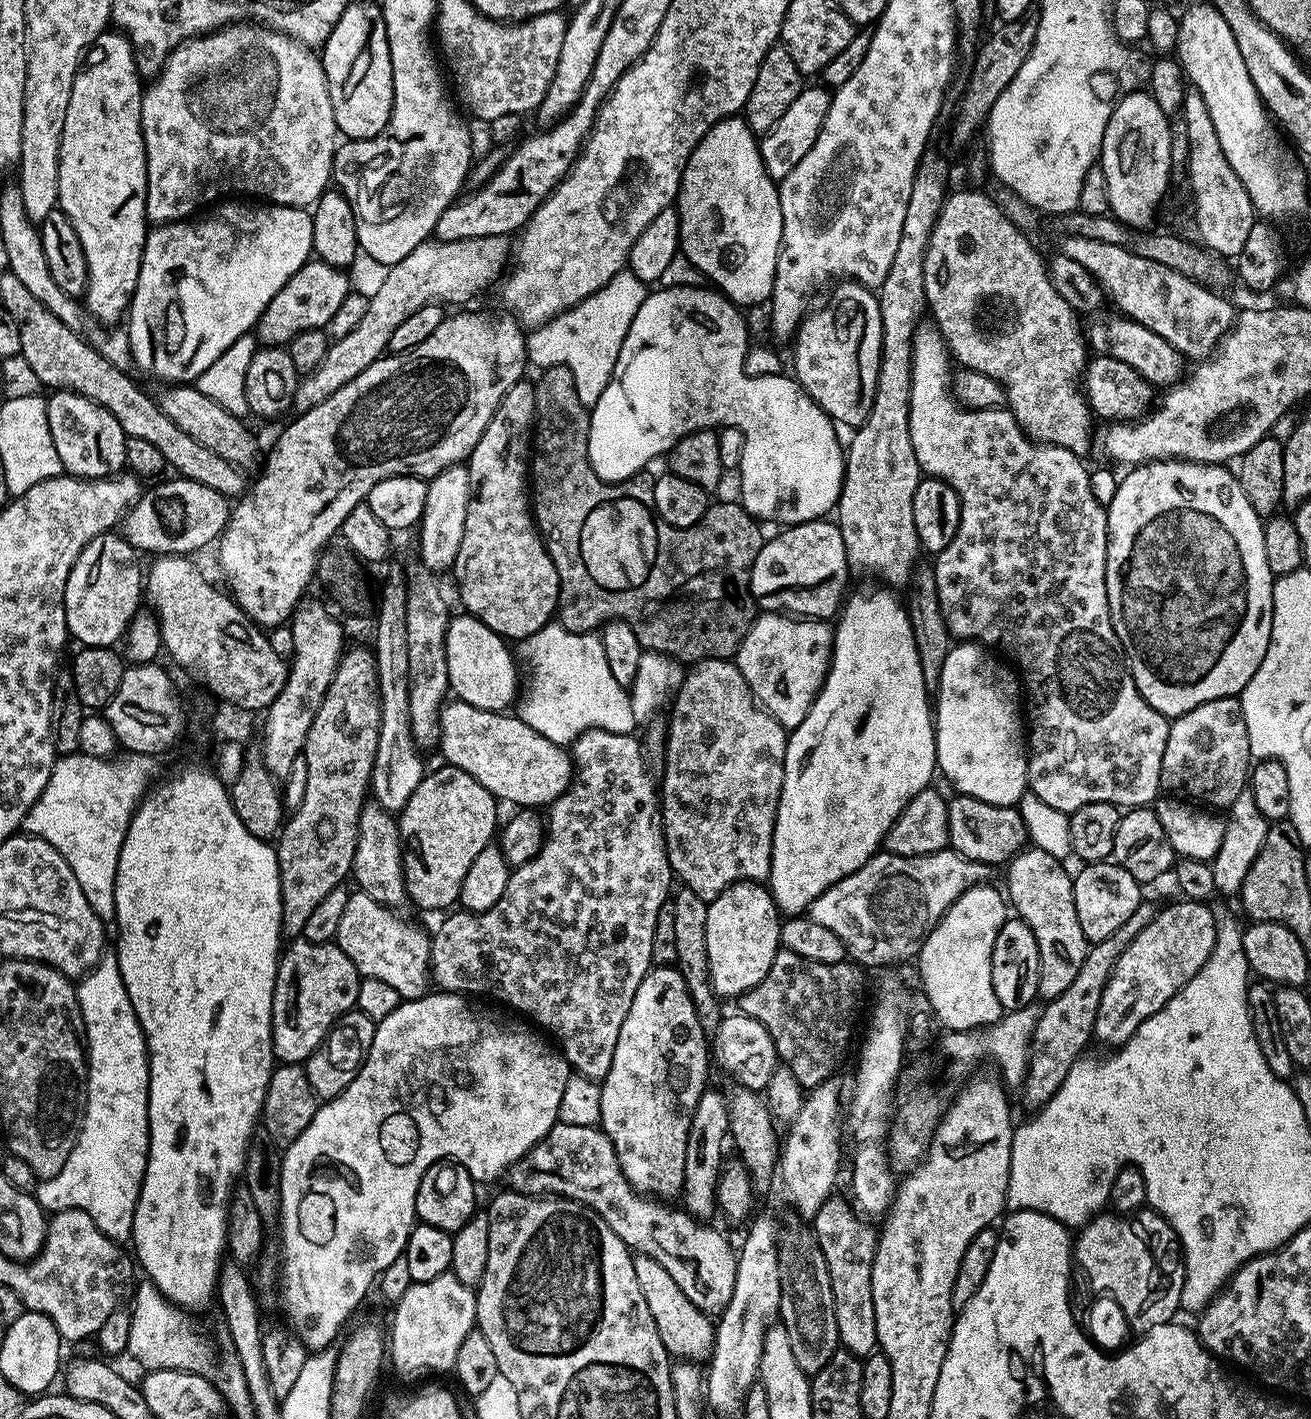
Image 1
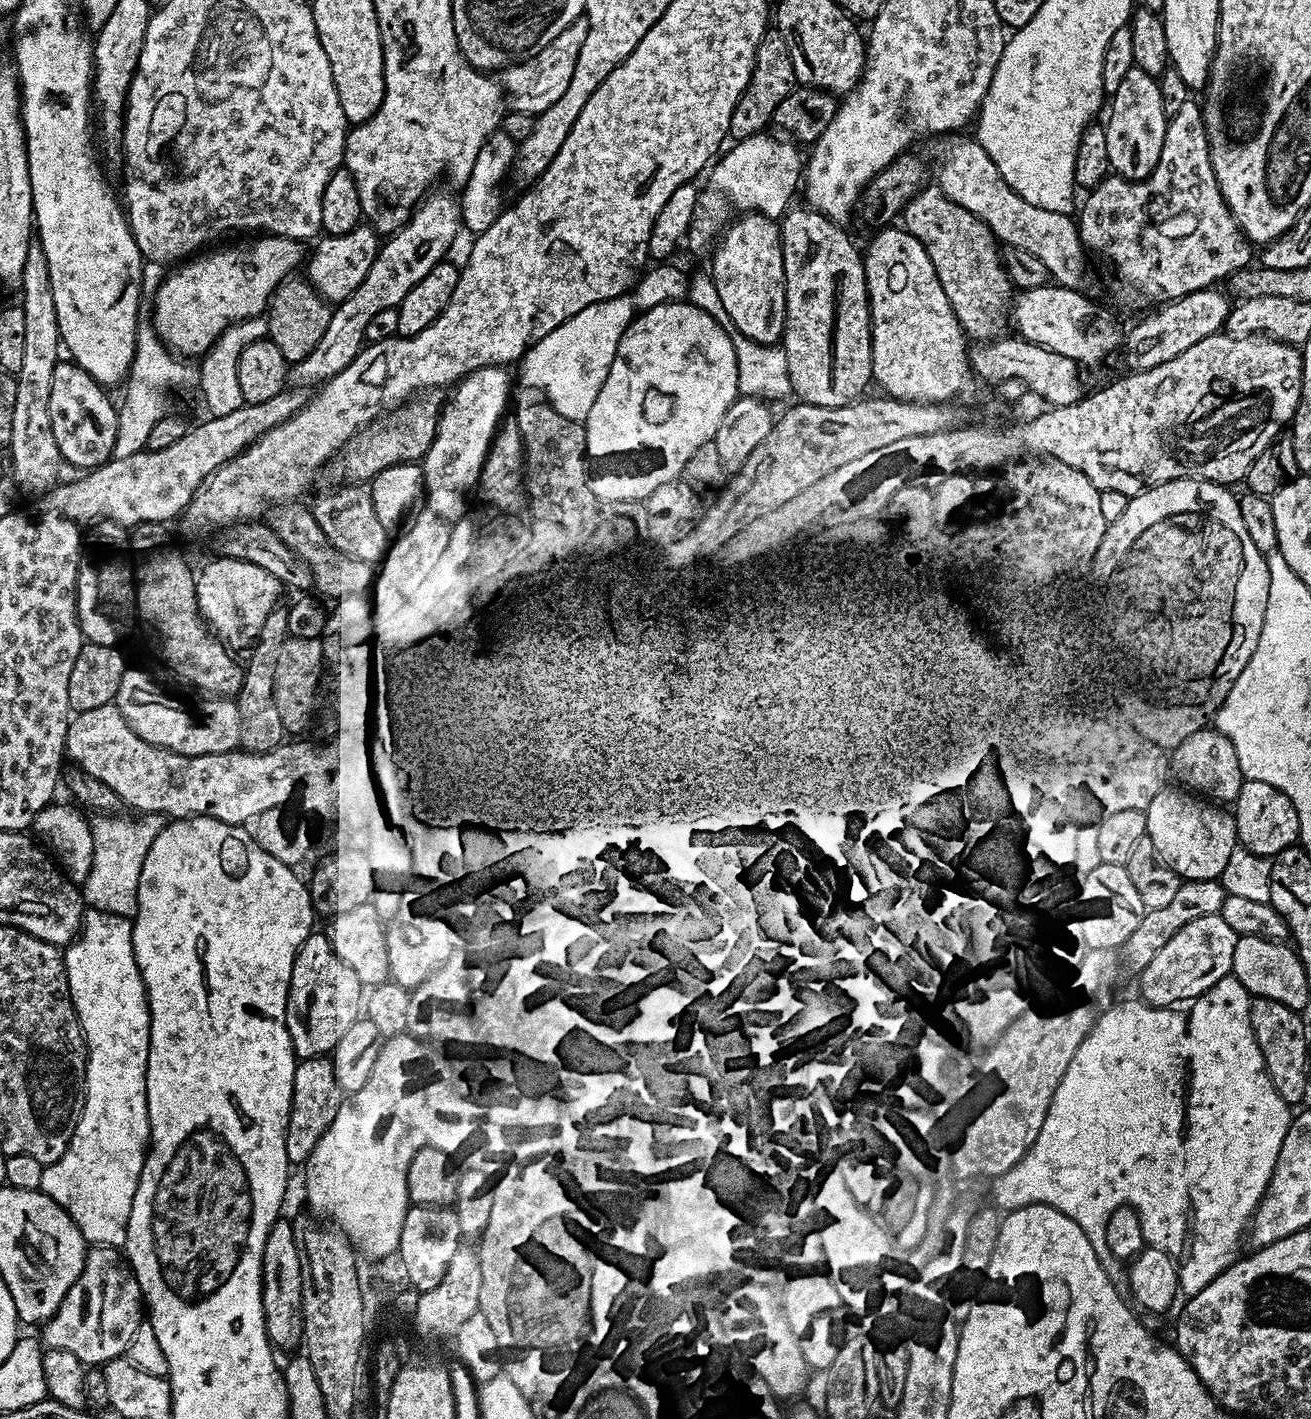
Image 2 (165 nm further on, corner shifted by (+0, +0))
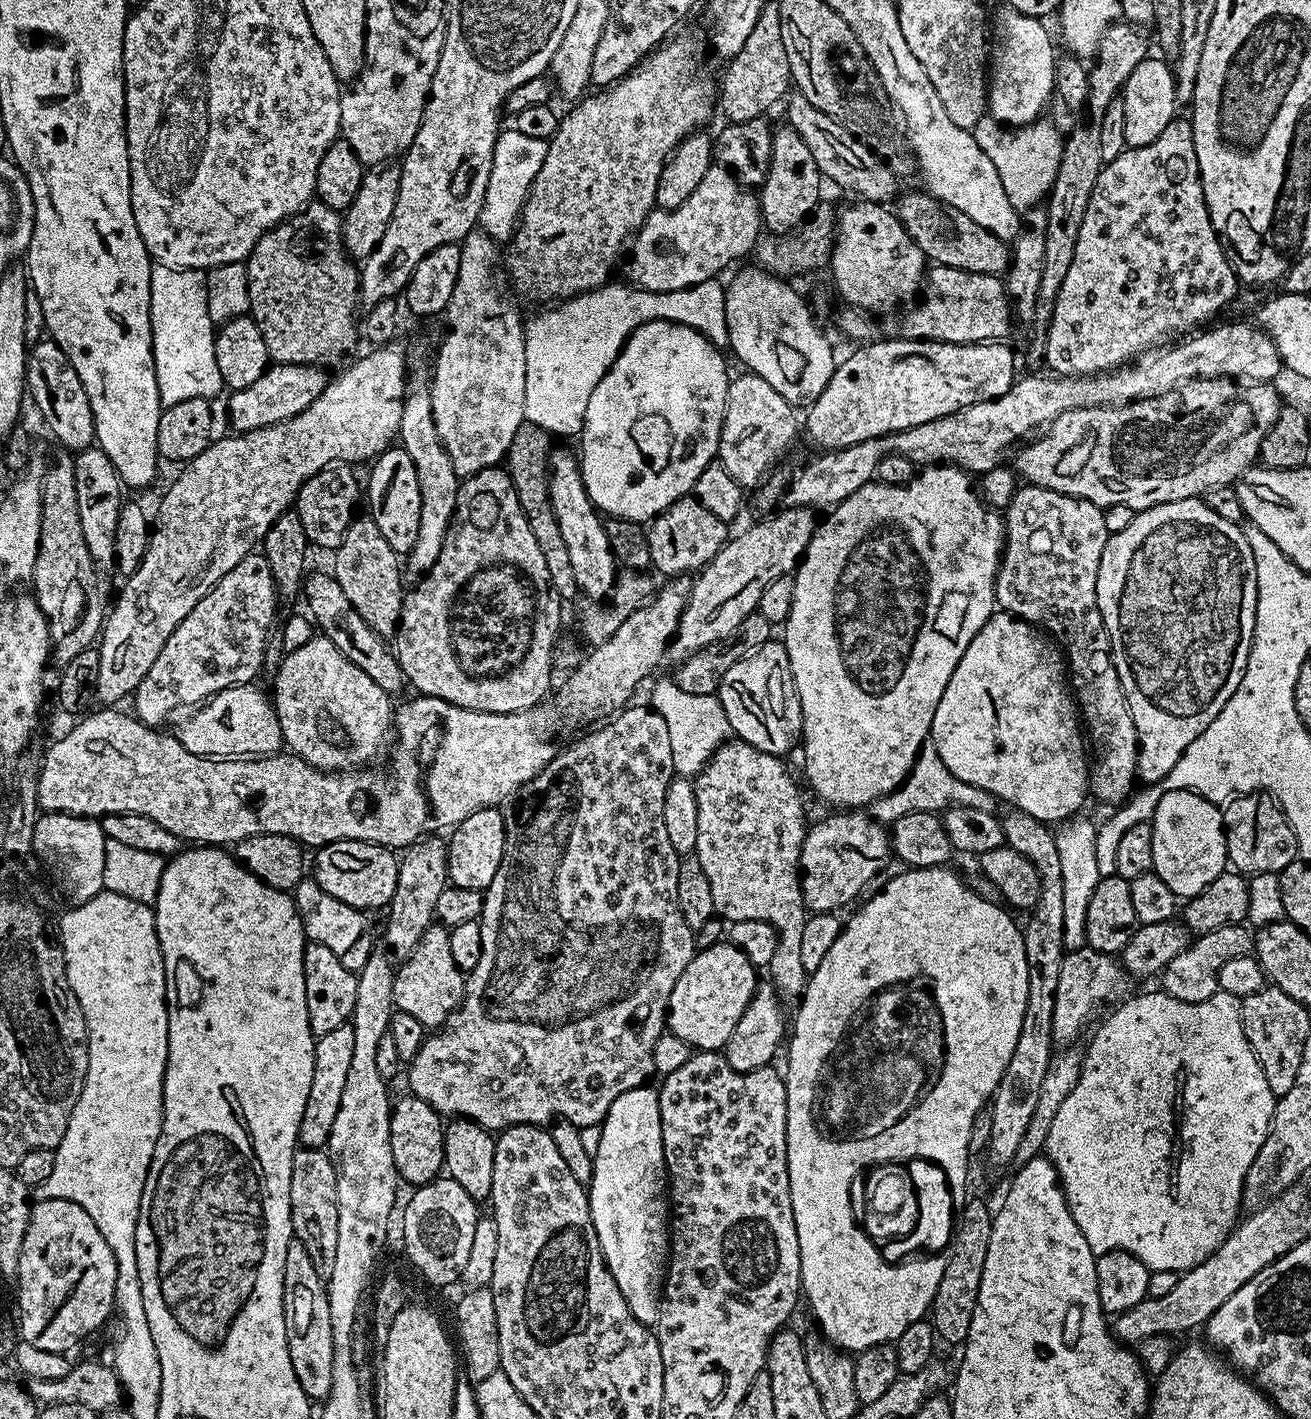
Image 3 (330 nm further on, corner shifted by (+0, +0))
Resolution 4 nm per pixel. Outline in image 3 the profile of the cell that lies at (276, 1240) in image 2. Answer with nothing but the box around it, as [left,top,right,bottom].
[284,1238,334,1401]

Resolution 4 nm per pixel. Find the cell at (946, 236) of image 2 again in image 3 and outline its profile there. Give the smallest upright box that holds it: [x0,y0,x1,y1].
[787,91,897,202]

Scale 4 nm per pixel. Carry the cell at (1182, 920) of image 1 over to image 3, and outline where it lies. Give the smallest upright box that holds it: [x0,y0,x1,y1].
[1160,925,1254,1004]

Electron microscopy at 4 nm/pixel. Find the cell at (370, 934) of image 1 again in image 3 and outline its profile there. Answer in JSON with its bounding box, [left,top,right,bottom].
[291,878,374,973]

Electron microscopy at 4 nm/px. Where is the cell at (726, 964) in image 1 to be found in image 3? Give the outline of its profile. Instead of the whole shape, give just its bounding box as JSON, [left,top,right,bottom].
[667,942,758,1052]

